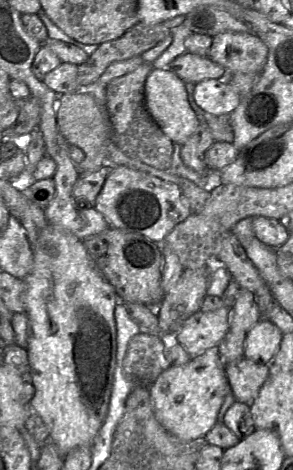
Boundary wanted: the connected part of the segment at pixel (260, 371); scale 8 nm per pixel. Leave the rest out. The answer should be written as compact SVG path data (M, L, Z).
M246 357L225 364L224 370L235 400L249 407L270 374L269 365L254 362Z

